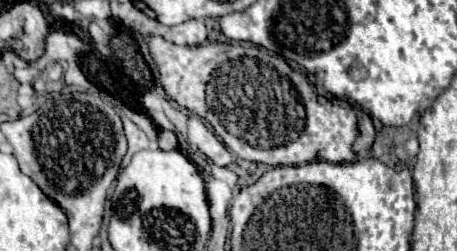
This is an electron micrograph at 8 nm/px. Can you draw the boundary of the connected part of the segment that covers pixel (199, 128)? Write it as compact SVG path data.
M195 114L189 118L189 144L197 146L217 166L227 166L233 162L233 154L227 150L227 146Z

